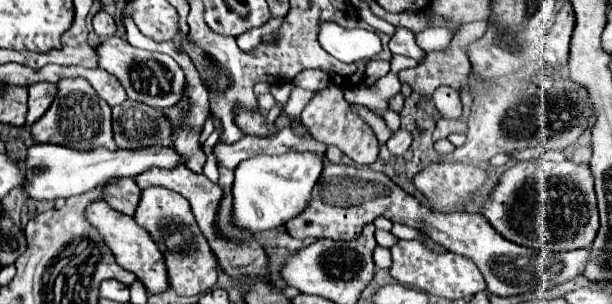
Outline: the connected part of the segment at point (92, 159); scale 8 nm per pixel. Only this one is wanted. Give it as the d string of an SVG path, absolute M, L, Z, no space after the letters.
M34 144L27 148L24 166L26 177L29 177L29 185L27 185L27 193L33 199L39 201L55 201L59 197L73 197L73 195L81 195L89 189L93 189L95 185L107 181L109 177L135 177L151 167L161 167L161 169L173 169L177 165L185 165L185 157L179 155L173 147L145 147L145 149L119 149L119 151L107 151L107 149L93 149L87 153L77 153L73 149L51 144Z

